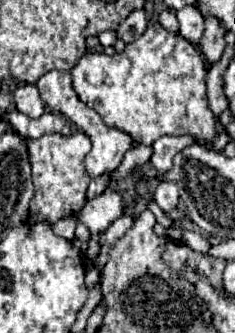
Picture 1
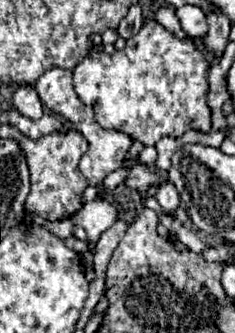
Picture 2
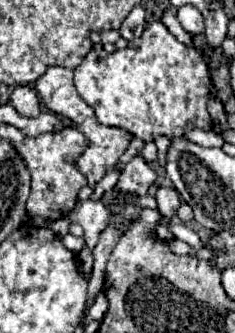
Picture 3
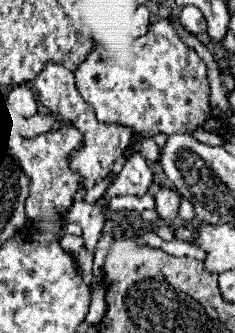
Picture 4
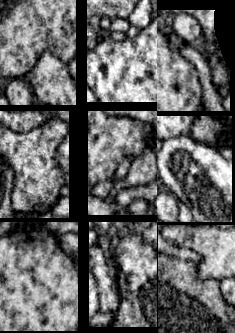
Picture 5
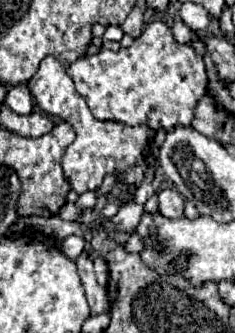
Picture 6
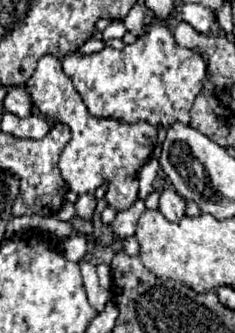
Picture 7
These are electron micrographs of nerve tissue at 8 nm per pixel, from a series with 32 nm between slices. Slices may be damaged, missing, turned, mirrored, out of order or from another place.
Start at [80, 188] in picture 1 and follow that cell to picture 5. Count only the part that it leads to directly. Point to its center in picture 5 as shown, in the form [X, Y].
[38, 183]

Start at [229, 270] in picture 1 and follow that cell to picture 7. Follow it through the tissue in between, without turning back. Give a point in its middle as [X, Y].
[232, 300]

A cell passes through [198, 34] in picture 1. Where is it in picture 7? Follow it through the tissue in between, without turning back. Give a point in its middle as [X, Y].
[200, 18]

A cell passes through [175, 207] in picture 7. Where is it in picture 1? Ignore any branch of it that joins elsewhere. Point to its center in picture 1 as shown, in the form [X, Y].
[167, 195]

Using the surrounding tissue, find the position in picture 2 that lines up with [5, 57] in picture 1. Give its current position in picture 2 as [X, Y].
[2, 55]

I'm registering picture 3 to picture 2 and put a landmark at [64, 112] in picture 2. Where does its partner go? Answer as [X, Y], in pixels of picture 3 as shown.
[65, 111]

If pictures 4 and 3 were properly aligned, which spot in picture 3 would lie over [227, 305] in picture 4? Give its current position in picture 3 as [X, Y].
[229, 304]

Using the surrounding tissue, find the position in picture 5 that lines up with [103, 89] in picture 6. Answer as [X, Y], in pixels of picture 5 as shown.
[111, 79]

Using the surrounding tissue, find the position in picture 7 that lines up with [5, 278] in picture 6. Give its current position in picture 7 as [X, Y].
[4, 280]

